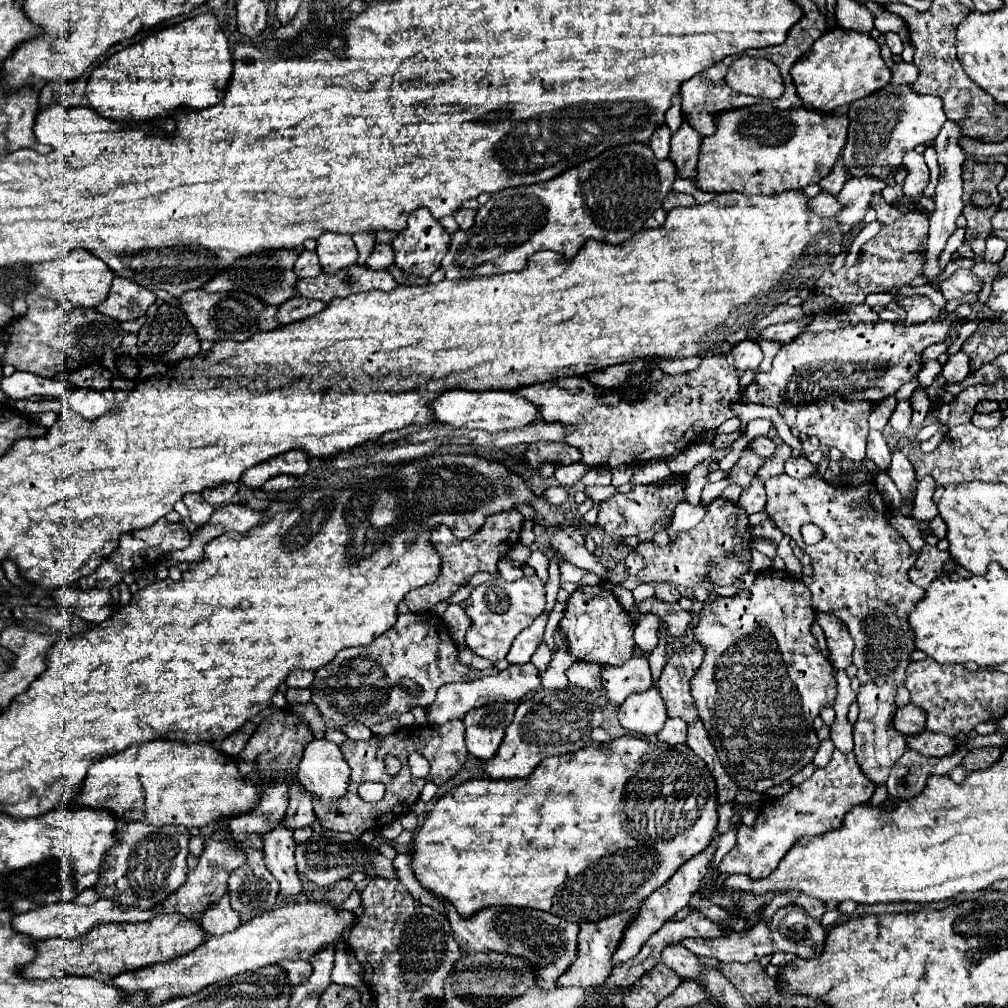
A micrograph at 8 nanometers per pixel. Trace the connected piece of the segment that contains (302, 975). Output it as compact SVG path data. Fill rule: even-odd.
M283 960L279 966L287 974L287 984L291 986L297 986L311 976L311 964L307 960Z

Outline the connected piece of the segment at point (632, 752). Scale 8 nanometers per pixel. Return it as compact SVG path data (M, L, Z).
M621 736L609 744L581 748L581 752L575 752L573 756L545 758L535 768L535 772L523 780L479 778L453 788L451 794L439 798L429 808L421 830L417 830L413 840L411 870L425 890L451 902L465 920L489 906L517 906L543 910L555 916L577 916L577 924L583 924L597 922L609 914L619 914L637 906L637 902L645 900L653 890L663 886L683 862L703 852L709 846L715 830L717 830L717 796L713 788L713 778L709 776L705 764L701 764L701 760L695 760L693 752L685 744L667 746L637 736Z

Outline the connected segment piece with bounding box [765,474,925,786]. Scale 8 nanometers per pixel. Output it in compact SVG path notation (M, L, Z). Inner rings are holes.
M779 474L765 482L765 490L767 514L783 534L791 536L811 556L813 582L809 590L813 608L831 612L843 620L855 640L853 664L857 666L861 688L857 694L859 718L853 728L853 752L863 776L881 786L891 766L905 752L905 738L893 732L891 720L897 710L897 688L905 682L905 670L915 650L907 614L925 592L907 576L917 560L917 552L889 524L889 510L873 484L849 490L845 486L831 486L823 478L795 480ZM807 522L821 526L825 532L825 538L815 546L807 546L801 538L799 528Z

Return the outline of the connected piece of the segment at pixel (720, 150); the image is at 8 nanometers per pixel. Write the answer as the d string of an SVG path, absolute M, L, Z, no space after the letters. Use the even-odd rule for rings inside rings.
M755 104L717 116L717 132L701 140L699 166L695 186L705 192L739 192L745 196L755 194L781 194L787 190L803 190L809 184L817 184L827 176L841 156L847 140L849 118L845 114L817 114L805 106L791 110L779 110L771 104Z

